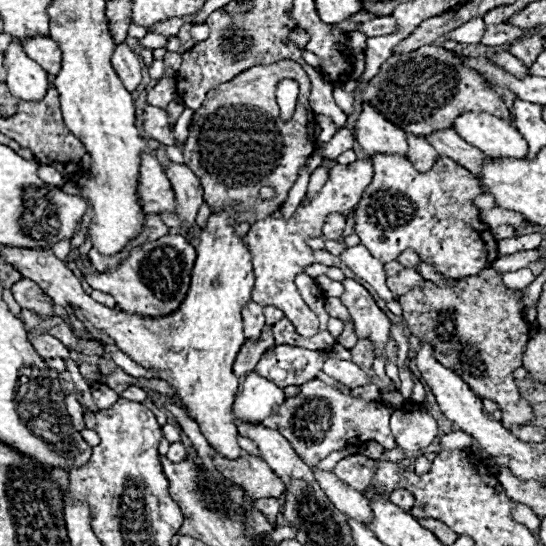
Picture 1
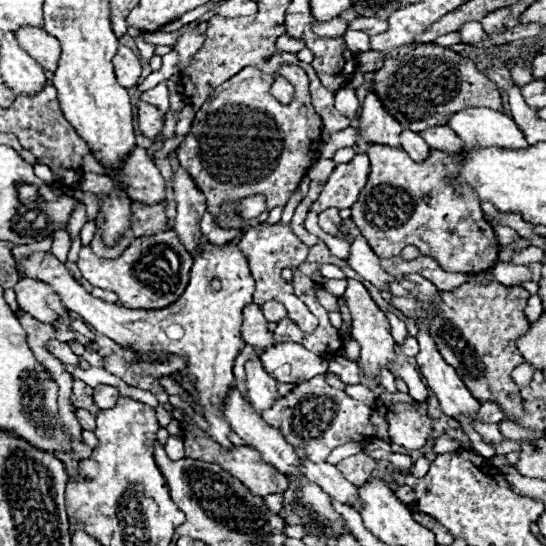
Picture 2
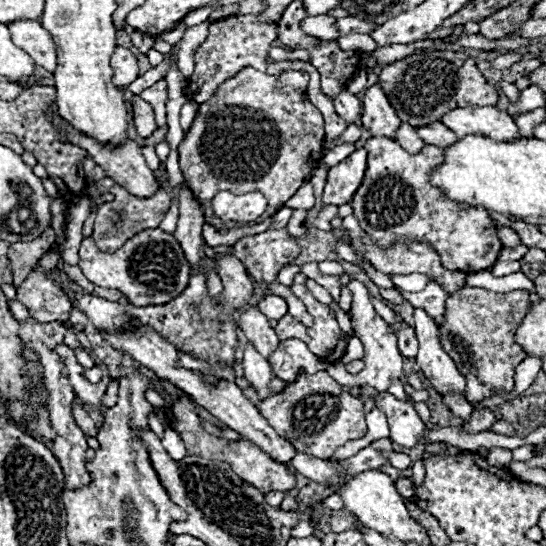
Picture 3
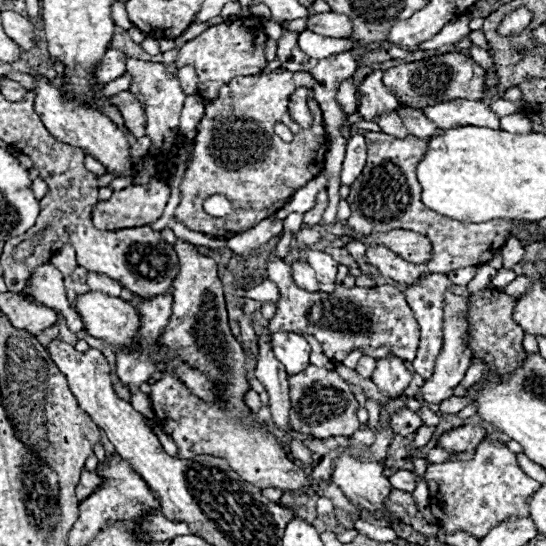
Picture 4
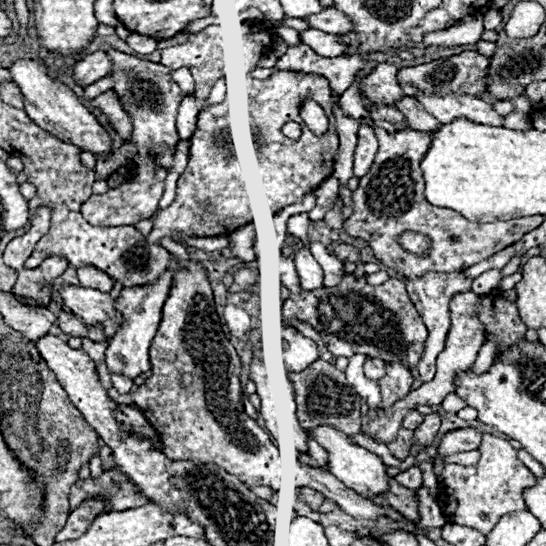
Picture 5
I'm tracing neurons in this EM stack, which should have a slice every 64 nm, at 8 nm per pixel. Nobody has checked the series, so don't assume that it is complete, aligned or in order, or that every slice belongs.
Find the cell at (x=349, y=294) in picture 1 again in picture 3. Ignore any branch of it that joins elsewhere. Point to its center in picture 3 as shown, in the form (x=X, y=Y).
(x=383, y=362)

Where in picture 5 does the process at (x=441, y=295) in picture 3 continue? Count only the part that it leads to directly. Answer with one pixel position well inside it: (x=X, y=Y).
(x=467, y=338)

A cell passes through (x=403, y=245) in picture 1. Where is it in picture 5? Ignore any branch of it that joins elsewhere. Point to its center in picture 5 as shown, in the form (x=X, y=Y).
(x=390, y=199)

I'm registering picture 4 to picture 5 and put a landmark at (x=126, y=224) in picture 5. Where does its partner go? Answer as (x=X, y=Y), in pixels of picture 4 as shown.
(x=132, y=224)

